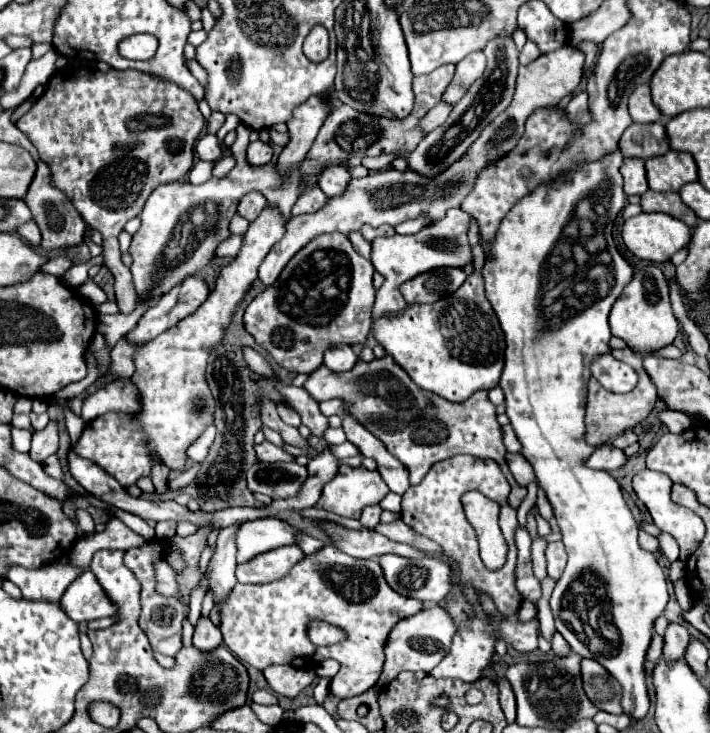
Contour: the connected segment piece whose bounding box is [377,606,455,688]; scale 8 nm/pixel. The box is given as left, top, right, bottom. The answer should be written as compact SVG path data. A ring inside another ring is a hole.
M427 606L425 610L421 610L421 614L413 614L397 622L397 626L389 634L389 642L385 644L385 670L377 680L377 688L385 688L403 670L429 674L449 650L453 634L455 624L449 614L445 614L445 610L441 610L439 606Z

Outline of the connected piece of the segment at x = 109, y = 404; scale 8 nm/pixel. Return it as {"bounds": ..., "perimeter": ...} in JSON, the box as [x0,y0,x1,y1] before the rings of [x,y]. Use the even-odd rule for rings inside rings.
{"bounds":[81,378,141,422],"perimeter":[[[117,378],[115,382],[105,384],[87,396],[87,400],[83,402],[81,418],[85,422],[91,422],[93,418],[107,412],[135,416],[139,410],[141,410],[141,396],[137,386],[133,386],[129,378]]]}

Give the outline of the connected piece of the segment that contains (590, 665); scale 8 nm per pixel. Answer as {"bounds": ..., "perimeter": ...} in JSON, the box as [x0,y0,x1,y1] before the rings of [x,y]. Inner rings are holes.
{"bounds":[581,660,621,714],"perimeter":[[[581,660],[581,678],[587,698],[603,712],[621,714],[621,686],[617,680],[595,660]]]}

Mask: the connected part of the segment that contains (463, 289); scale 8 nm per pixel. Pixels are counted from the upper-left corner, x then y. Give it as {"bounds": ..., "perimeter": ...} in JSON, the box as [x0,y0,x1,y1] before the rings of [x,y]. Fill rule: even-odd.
{"bounds":[373,233,505,402],"perimeter":[[[480,233],[479,242],[473,247],[473,254],[475,254],[473,274],[469,274],[467,280],[459,286],[459,290],[453,292],[449,298],[441,298],[441,302],[433,302],[433,304],[409,304],[405,310],[397,314],[381,314],[381,318],[373,320],[375,340],[411,376],[411,380],[419,388],[435,392],[451,402],[463,402],[475,390],[489,390],[497,386],[503,370],[505,338],[503,338],[503,330],[499,328],[499,320],[489,300],[485,298],[485,290],[483,290],[481,266],[485,264],[485,256],[481,247]]]}

